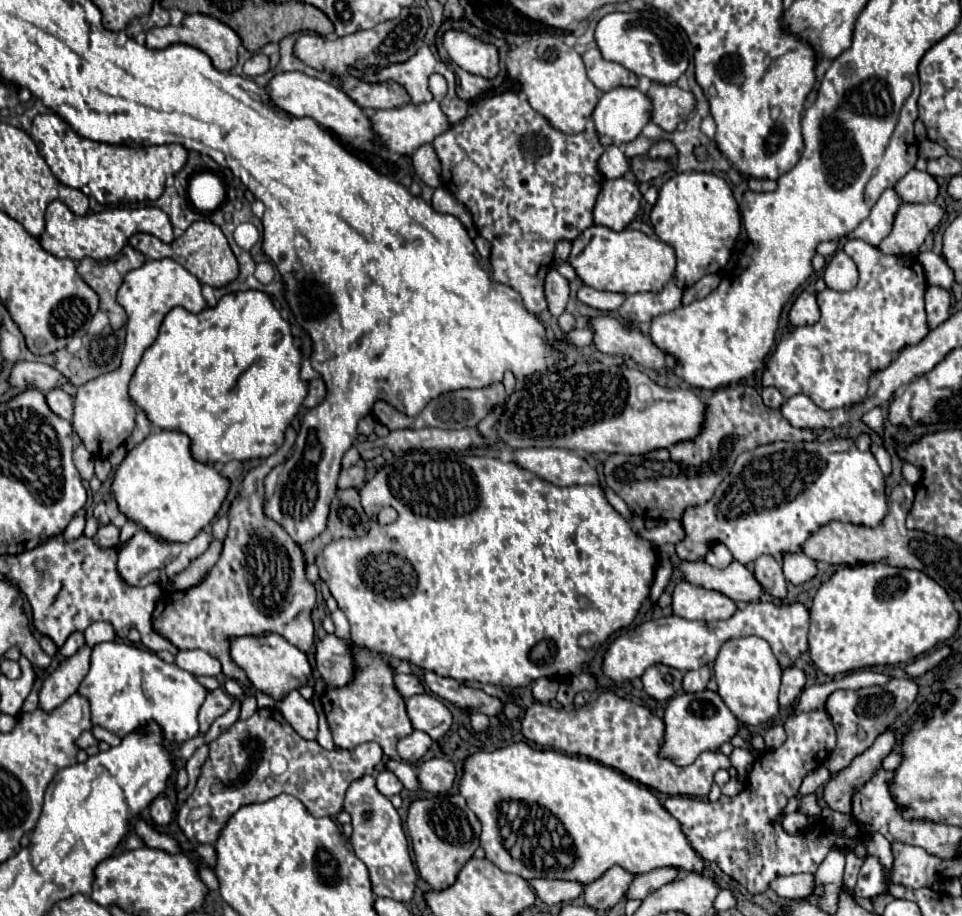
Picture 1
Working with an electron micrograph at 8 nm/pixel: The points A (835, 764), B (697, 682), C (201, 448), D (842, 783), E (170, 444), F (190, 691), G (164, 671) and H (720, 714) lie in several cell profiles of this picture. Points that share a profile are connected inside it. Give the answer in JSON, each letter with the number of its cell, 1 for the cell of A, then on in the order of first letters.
{"A":1,"B":2,"C":3,"D":4,"E":5,"F":6,"G":6,"H":7}

